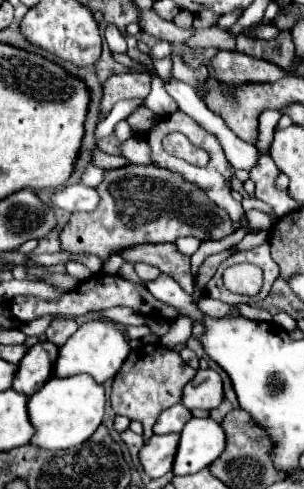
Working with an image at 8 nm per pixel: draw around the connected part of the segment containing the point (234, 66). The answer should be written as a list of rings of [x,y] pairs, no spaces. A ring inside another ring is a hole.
[[[220,51],[212,59],[212,69],[210,69],[210,77],[228,85],[240,85],[248,81],[272,83],[276,79],[282,79],[284,75],[288,73],[278,69],[274,63],[254,59],[250,55],[236,51]]]

